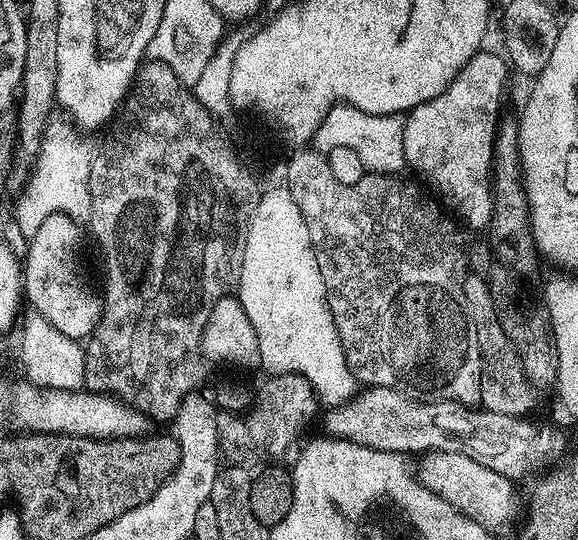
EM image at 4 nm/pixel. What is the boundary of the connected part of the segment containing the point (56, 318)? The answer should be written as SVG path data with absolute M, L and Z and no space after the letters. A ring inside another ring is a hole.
M56 212L44 218L44 226L29 237L30 249L24 252L24 296L35 313L43 316L60 334L79 342L94 332L102 317L103 293L90 281L82 261L82 228L73 216Z

